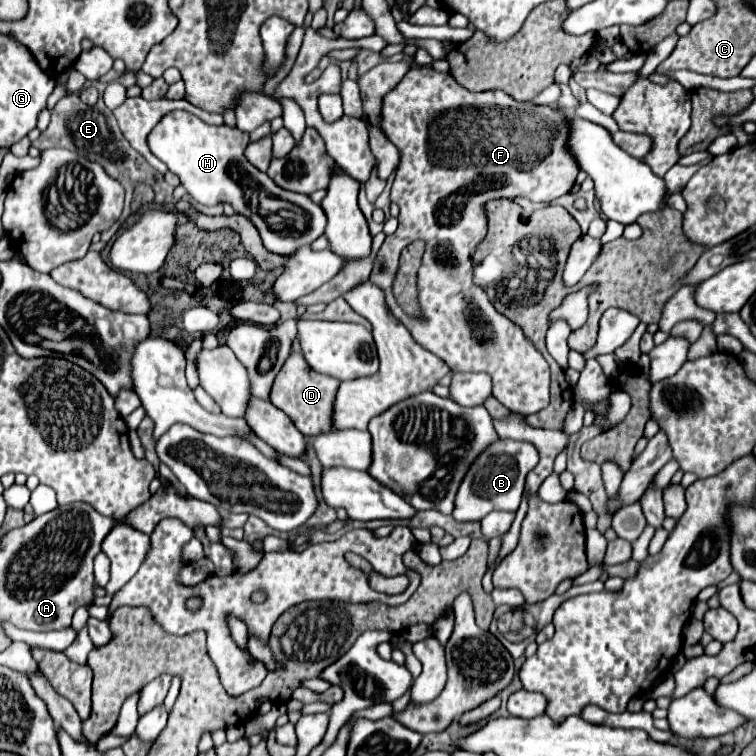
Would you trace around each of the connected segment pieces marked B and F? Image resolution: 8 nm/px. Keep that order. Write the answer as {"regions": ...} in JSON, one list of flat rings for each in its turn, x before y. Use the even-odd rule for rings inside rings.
{"regions":[[[498,440,468,470,460,490,456,494,456,508,452,512,454,520,460,522,478,522,494,510,516,512,522,500,526,474,538,464,538,450,534,444,516,442,516,440]],[[422,66,422,68,410,68,406,72,406,76,398,82,398,86,388,92,384,96,384,106,382,106,382,128,386,132,386,136,390,138,390,142,400,150,401,158,400,165,395,172,395,179,392,184,392,202,396,202,400,206,400,216,398,216,398,230,390,236,386,236,384,244,380,246,376,258,374,258,374,268,370,274,372,284,376,284,378,288,384,290,386,294,386,304,390,308,390,312,410,330,410,334,414,336,414,340,418,344,422,344,426,350,430,350,432,354,436,354,438,358,442,358,448,368,452,372,488,372,492,376,492,394,512,412,516,414,536,414,540,410,544,410,550,402,550,368,546,364,546,360,542,358,542,354,526,340,522,338,522,330,510,322,506,316,502,316,500,312,496,312,496,308,490,304,488,296,484,290,474,284,473,263,472,255,475,252,478,242,486,236,486,216,482,210,482,204,490,198,518,198,518,196,526,196,532,202,552,202,556,198,560,198,562,194,568,194,572,190,572,186,576,184,576,176,580,172,580,166,576,164,576,160,572,160,572,154,568,152,568,116,562,108,552,108,552,106,538,106,532,102,520,102,516,98,512,98,510,94,502,92,502,90,486,90,486,92,470,92,466,88,462,88,456,80,450,78,450,74,440,74,436,72,432,66],[414,240,424,240,426,243,425,252,422,256,420,270,417,275,417,291,418,291,418,304,420,305,420,316,410,316,404,314,404,310,396,304,394,296,392,296,392,278,396,274,398,268,398,256,404,250,404,246,408,246]]]}

